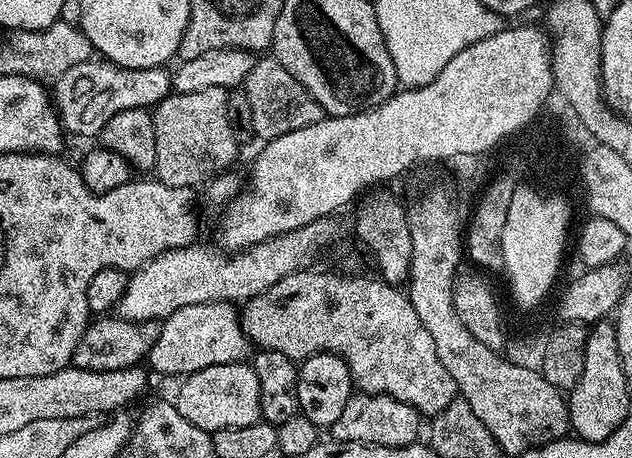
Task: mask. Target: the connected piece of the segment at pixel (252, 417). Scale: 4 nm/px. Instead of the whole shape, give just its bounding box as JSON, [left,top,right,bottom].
[175,363,261,434]

